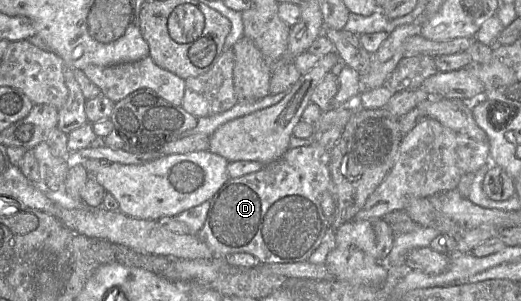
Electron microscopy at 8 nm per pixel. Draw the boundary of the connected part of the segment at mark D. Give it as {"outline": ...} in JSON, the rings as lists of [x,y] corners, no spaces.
{"outline":[[[318,141],[309,146],[300,146],[288,149],[284,155],[254,173],[246,174],[238,178],[229,178],[223,186],[209,200],[210,206],[203,227],[197,234],[198,239],[211,250],[214,259],[224,259],[233,253],[249,253],[255,256],[260,264],[282,264],[308,261],[313,252],[320,246],[326,232],[332,227],[336,216],[337,194],[329,171],[330,152]]]}

